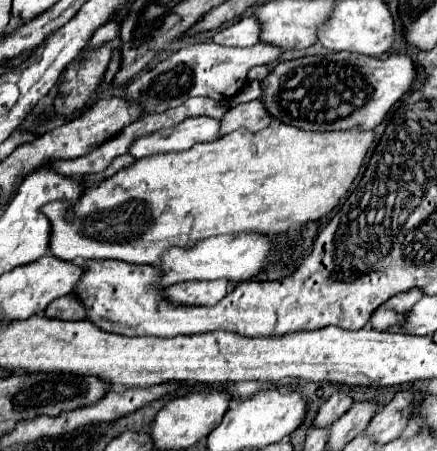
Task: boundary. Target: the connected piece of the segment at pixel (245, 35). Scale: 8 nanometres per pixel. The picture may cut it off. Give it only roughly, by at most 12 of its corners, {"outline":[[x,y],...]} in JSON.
{"outline":[[241,18],[217,32],[213,42],[223,46],[255,46],[259,22]]}

